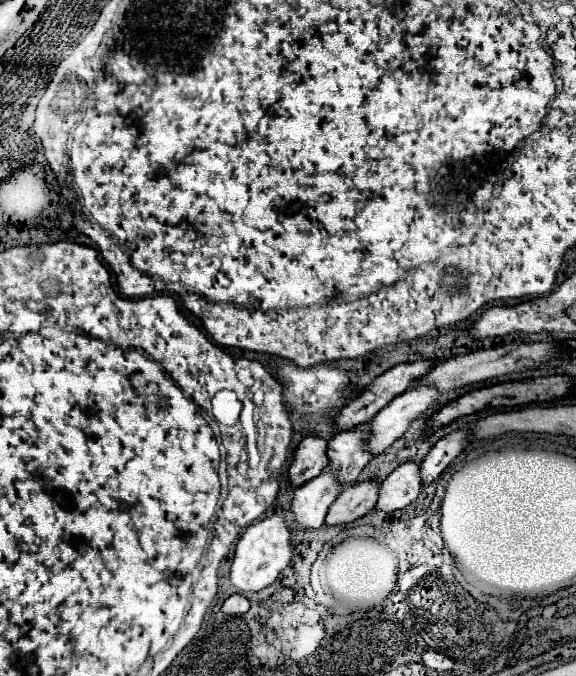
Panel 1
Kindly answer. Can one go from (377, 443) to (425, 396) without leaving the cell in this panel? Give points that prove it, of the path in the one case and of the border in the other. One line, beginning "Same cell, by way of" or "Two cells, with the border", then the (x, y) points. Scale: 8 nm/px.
Same cell, by way of (398, 415)

